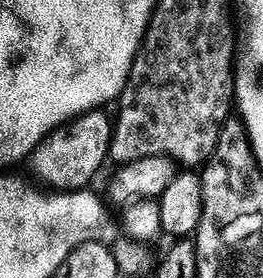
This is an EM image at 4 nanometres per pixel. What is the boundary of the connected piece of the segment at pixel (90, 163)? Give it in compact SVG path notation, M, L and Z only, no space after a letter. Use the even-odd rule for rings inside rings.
M106 110L89 111L86 115L80 115L78 119L72 119L66 127L60 127L54 131L37 150L33 156L35 171L44 179L48 188L56 191L82 191L92 186L91 182L99 175L103 162L108 162L111 154L111 142L115 136L115 125L112 116L107 116Z

